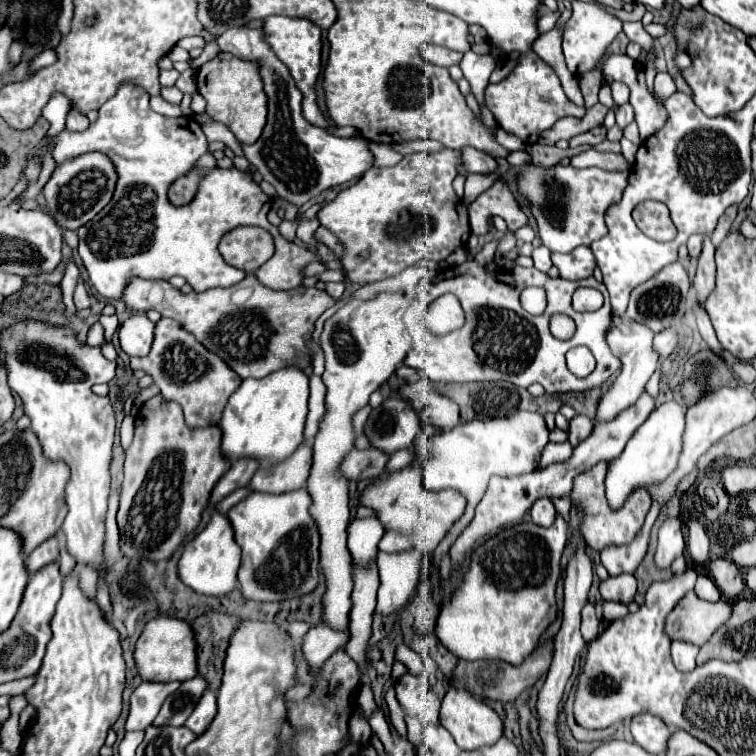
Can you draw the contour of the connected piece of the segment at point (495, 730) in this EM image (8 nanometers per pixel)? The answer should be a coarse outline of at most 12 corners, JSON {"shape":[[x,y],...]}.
{"shape":[[450,689],[440,723],[456,745],[474,751],[504,735],[482,699]]}

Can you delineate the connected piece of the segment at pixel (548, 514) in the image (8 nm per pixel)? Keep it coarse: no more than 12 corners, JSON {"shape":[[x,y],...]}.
{"shape":[[548,497],[538,499],[530,517],[540,527],[550,527],[556,517]]}

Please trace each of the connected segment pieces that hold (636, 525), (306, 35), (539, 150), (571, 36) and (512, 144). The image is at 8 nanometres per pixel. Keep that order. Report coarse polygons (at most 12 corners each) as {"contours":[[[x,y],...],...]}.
{"contours":[[[606,461],[574,479],[572,501],[586,509],[582,535],[602,551],[630,543],[650,509],[646,489],[612,511]],[[266,17],[264,39],[302,93],[302,117],[316,105],[322,31],[308,19]],[[544,143],[526,151],[534,165],[552,167],[591,148],[582,145],[563,150]],[[574,1],[562,41],[572,75],[594,69],[620,19]],[[501,127],[496,141],[510,151],[525,150],[527,145]]]}

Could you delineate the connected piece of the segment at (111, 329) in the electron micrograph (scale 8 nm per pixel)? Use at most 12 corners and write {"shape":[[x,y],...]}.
{"shape":[[101,315],[106,339],[111,341],[119,326],[117,316]]}

